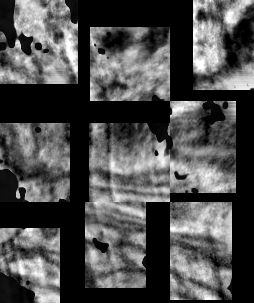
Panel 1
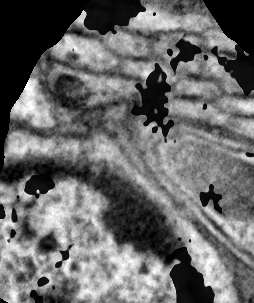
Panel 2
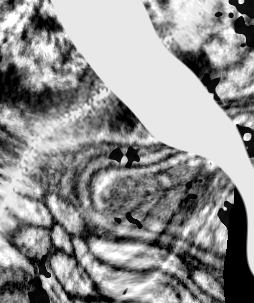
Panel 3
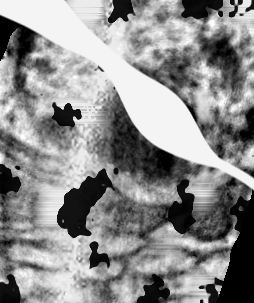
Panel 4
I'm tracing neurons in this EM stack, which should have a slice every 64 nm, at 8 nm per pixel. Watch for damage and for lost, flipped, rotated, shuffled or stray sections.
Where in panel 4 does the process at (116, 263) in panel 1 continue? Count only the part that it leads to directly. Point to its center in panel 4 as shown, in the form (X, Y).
(154, 261)

